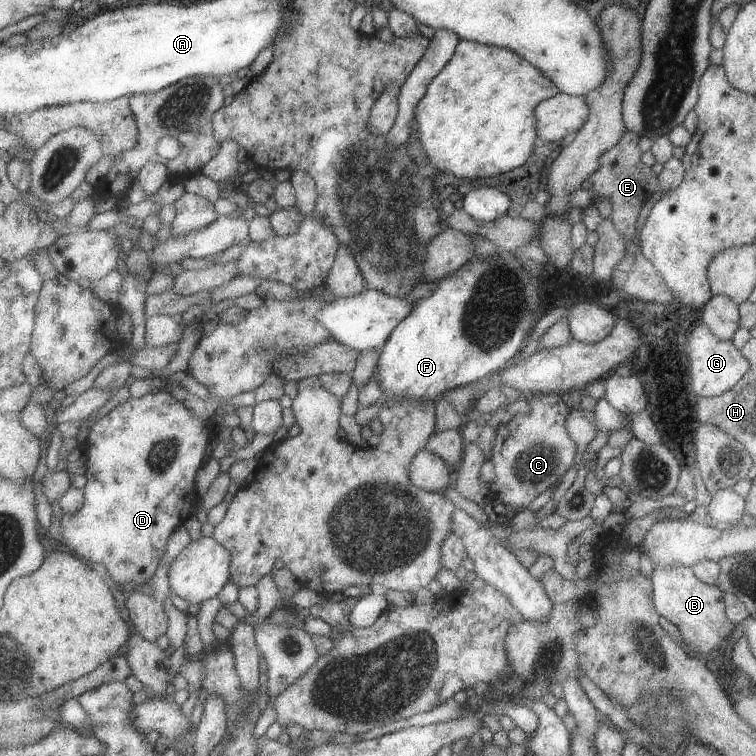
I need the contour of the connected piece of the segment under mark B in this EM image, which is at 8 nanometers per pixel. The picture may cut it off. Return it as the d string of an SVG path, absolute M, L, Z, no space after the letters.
M681 564L653 566L650 580L652 604L657 615L679 630L681 640L685 642L683 646L689 648L693 659L705 664L713 650L727 646L725 638L731 634L734 626L725 618L723 593L717 586L700 582L691 567Z

